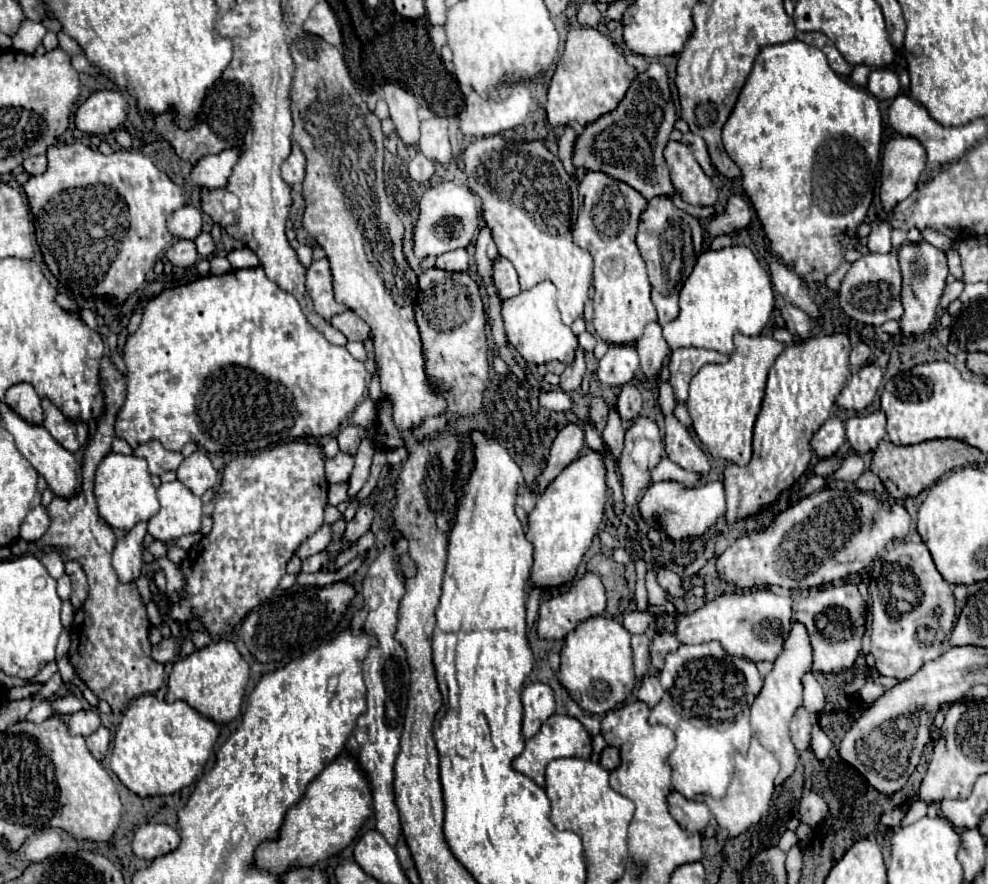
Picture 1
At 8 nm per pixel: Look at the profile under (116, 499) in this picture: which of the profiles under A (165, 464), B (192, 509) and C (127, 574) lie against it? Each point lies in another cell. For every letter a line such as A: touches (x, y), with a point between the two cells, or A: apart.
A: touches (144, 460)
B: touches (159, 505)
C: touches (135, 524)

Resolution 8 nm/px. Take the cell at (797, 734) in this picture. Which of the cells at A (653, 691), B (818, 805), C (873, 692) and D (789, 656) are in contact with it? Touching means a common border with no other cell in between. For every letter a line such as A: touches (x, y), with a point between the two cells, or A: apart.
A: apart
B: apart
C: apart
D: touches (789, 731)

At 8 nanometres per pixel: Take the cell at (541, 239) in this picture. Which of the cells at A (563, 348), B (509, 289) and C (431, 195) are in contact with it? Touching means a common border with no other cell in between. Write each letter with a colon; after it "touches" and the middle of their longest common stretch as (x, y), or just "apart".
A: touches (557, 299)
B: touches (514, 270)
C: touches (477, 199)

